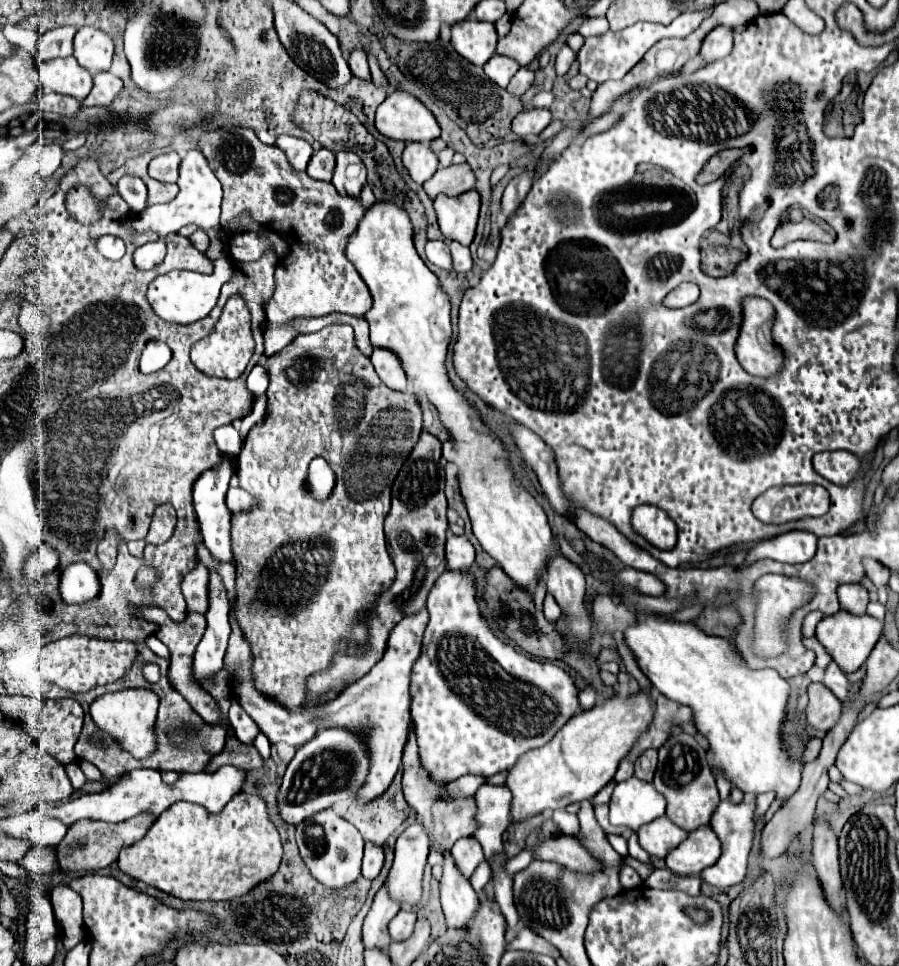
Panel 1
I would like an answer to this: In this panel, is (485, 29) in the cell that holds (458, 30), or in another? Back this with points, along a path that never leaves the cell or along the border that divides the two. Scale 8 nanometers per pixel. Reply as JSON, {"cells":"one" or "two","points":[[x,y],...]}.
{"cells":"one","points":[[468,41]]}

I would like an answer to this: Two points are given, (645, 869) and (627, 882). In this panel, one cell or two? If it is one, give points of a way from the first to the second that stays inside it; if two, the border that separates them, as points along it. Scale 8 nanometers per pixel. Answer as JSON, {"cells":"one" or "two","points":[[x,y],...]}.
{"cells":"two","points":[[623,863],[629,864],[630,866],[632,866],[632,868],[634,868],[634,870],[637,870],[638,874],[640,875],[640,878],[643,881]]}

